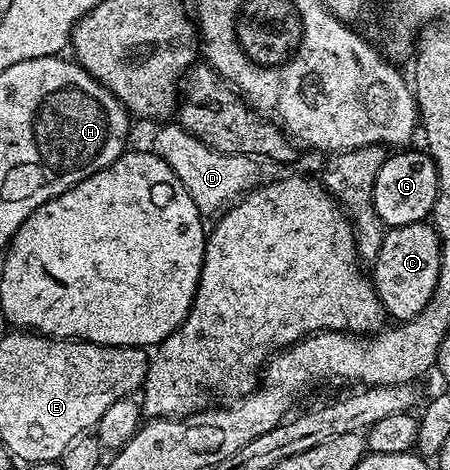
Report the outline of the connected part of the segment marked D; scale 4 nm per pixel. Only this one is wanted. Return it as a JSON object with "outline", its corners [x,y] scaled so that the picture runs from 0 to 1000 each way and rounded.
{"outline":[[[369,264],[342,294],[340,326],[351,328],[391,366],[413,406],[427,417],[436,443],[453,460],[536,419],[560,394],[569,362],[558,334],[533,328],[493,328],[453,306],[433,285],[420,285],[400,264]]]}

